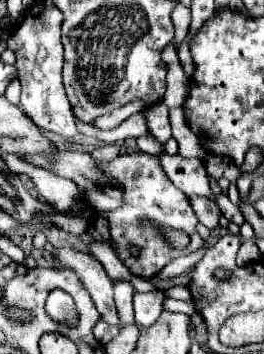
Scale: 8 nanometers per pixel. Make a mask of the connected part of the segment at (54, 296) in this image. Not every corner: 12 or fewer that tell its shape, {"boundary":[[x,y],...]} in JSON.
{"boundary":[[54,289],[46,311],[58,323],[76,325],[72,297]]}

